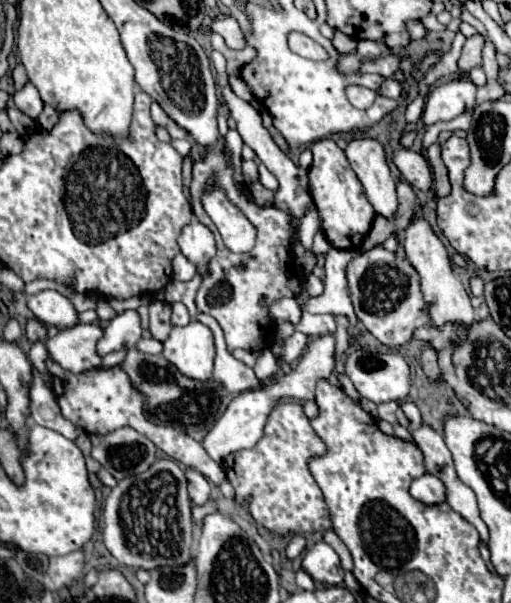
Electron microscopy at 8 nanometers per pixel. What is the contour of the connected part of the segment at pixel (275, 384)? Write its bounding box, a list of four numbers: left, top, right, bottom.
[202,335,336,461]

